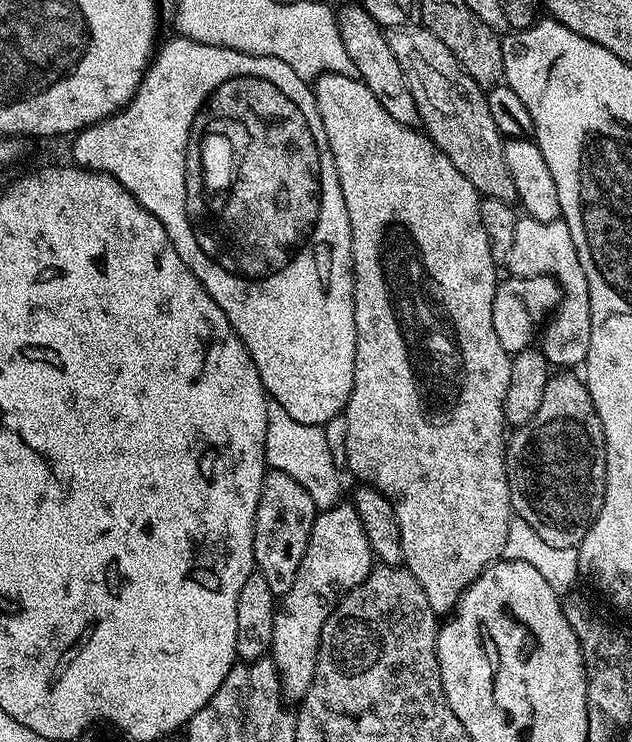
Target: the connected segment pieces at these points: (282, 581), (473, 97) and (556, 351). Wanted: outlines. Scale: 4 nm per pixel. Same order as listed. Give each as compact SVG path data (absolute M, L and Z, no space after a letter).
M265 471L254 518L254 568L262 574L262 578L266 578L266 586L270 586L272 595L277 598L283 598L290 586L294 586L317 511L310 494L306 494L306 490L302 490L302 486L298 486L290 474Z
M398 28L389 31L387 37L394 58L398 58L398 66L402 66L406 86L410 94L414 94L423 131L440 147L442 154L454 162L458 174L462 174L481 197L515 201L514 180L510 178L510 170L506 170L505 137L501 136L498 126L494 126L494 118L490 118L485 89L476 85L454 54L450 54L428 28Z
M521 215L514 226L514 246L510 246L506 268L509 268L508 272L513 276L551 276L556 280L560 287L560 302L543 325L538 348L548 359L549 365L557 369L572 370L575 369L575 364L576 367L583 365L590 350L590 290L586 286L586 270L582 270L582 262L578 262L578 250L574 250L574 238L570 238L570 230L564 225L563 219L538 222Z

